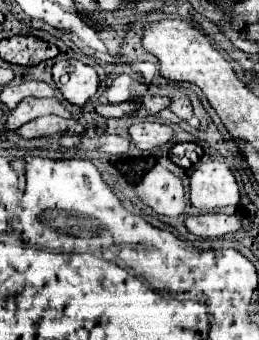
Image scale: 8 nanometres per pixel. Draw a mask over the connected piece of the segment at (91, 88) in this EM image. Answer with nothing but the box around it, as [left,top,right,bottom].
[53,60,99,106]

